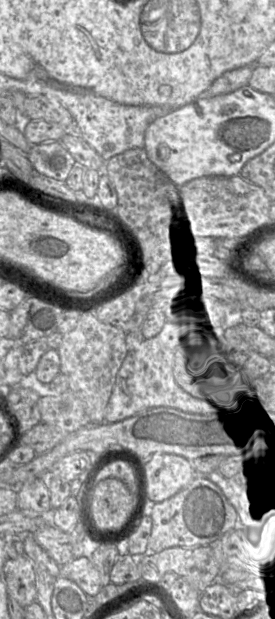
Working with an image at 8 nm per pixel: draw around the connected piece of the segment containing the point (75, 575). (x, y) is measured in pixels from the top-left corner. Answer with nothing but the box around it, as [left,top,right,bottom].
[60,557,103,596]

